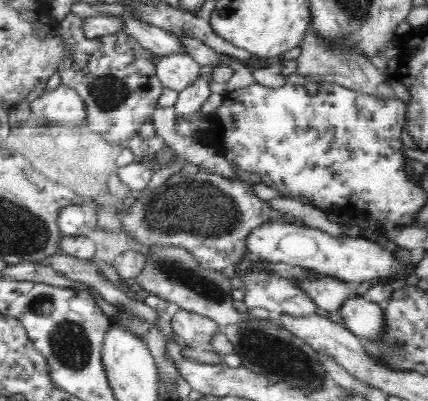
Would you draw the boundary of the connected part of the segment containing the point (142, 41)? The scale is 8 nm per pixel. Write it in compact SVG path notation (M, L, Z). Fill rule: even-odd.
M131 16L124 17L122 33L135 39L142 47L145 47L156 55L166 56L171 53L186 53L181 40L167 30L137 20Z

